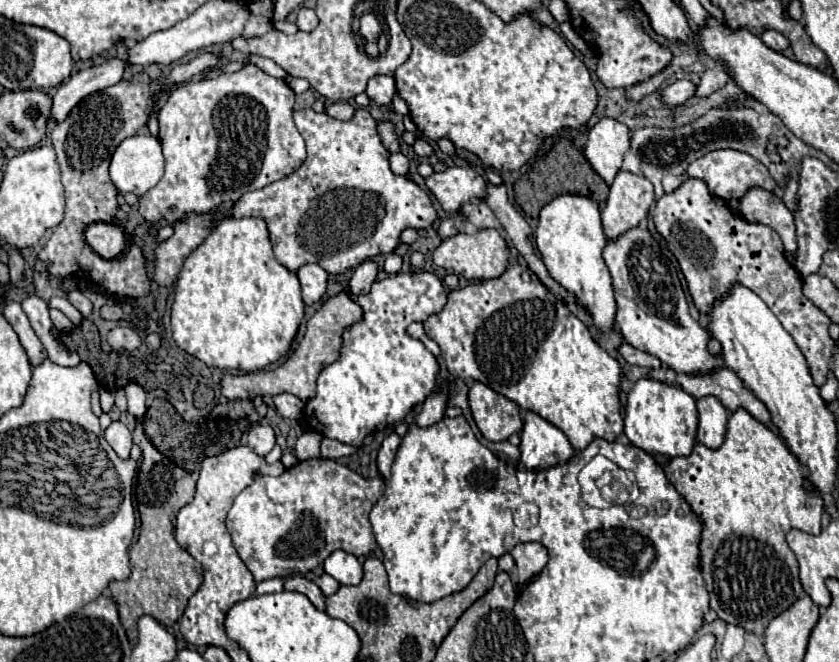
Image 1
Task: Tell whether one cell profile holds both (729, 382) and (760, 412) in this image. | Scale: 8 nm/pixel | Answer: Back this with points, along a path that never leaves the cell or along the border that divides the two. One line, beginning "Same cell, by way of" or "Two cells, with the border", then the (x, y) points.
Same cell, by way of (745, 398)

